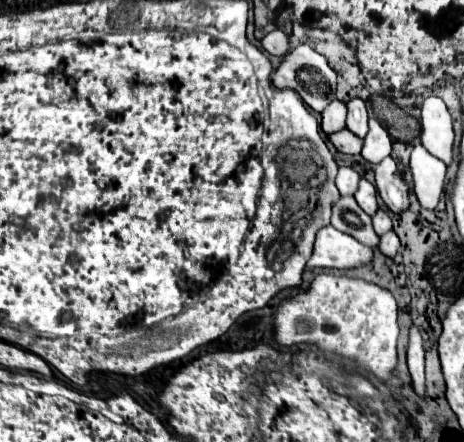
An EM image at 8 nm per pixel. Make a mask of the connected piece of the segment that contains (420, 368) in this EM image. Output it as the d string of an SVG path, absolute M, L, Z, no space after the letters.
M416 326L410 330L410 344L408 344L408 368L412 374L412 386L414 392L424 398L426 386L424 386L424 348L422 348L422 334Z

